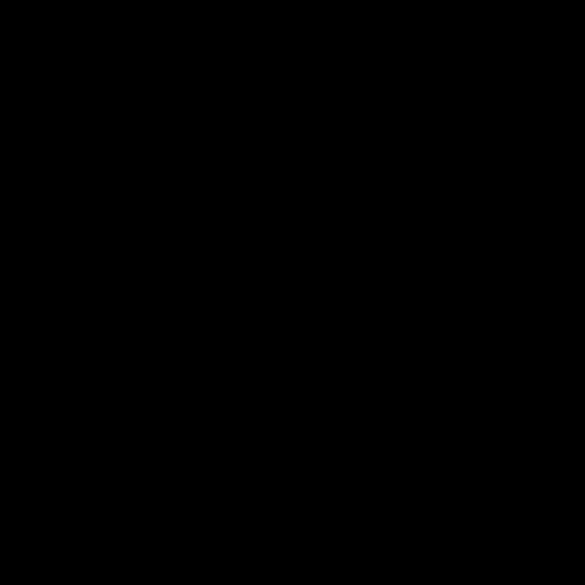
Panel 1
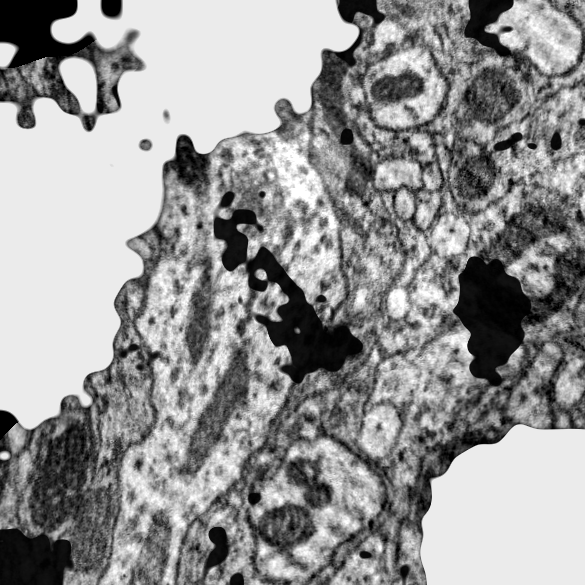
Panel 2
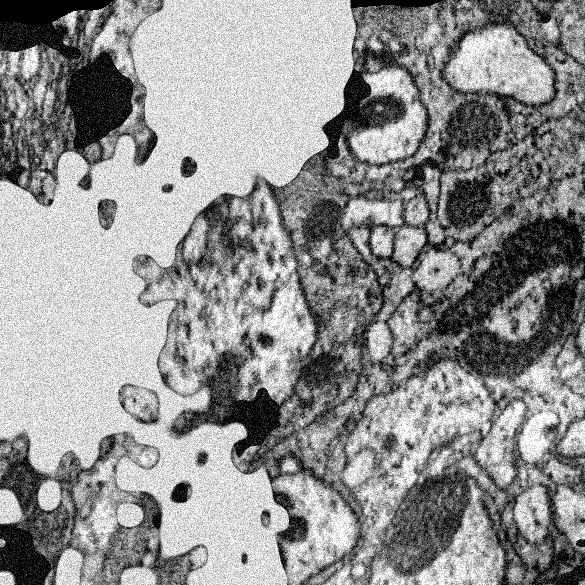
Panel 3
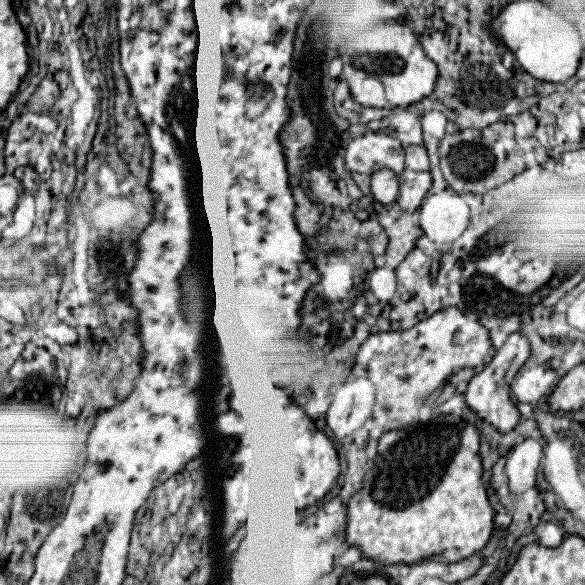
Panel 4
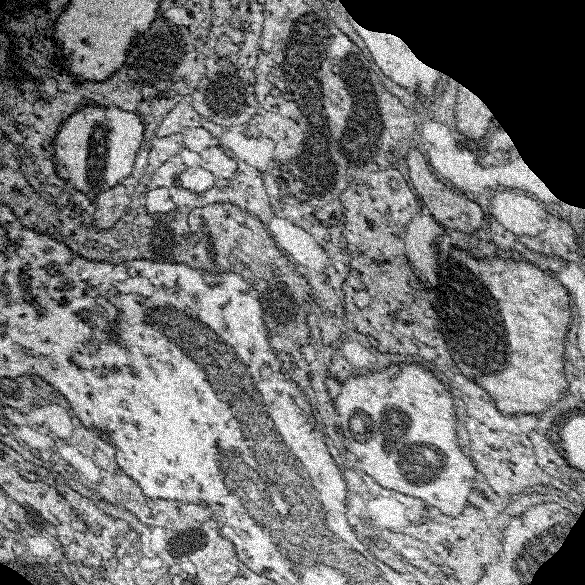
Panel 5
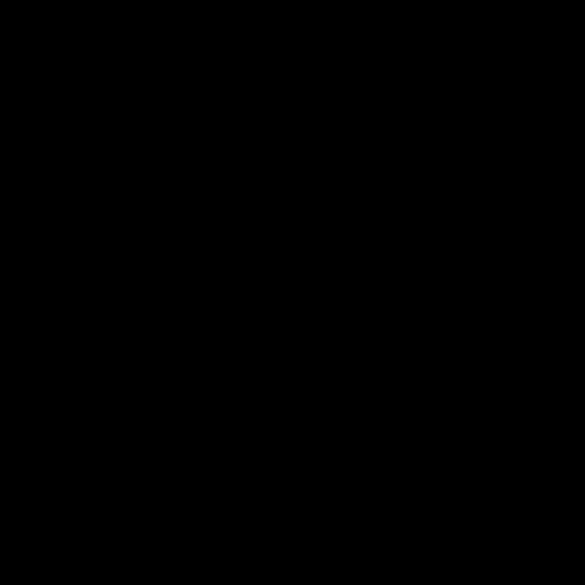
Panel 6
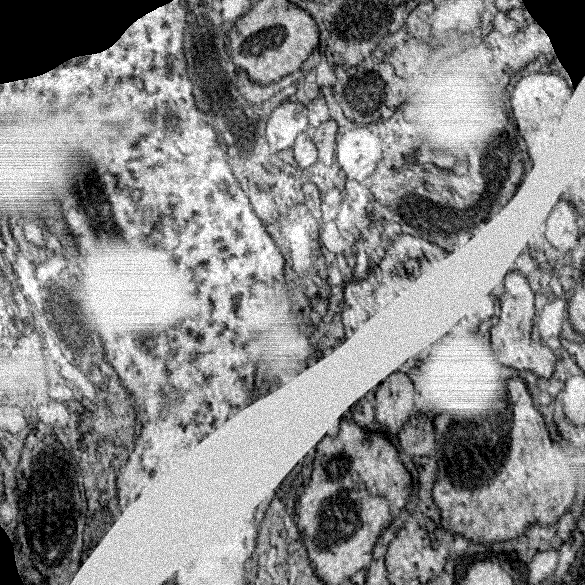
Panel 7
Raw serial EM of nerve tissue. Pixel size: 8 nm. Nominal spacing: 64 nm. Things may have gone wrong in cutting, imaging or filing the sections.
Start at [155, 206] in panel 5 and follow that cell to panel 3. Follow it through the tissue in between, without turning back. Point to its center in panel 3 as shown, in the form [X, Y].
[380, 213]

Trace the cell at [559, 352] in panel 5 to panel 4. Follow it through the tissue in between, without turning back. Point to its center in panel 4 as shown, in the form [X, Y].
[423, 499]

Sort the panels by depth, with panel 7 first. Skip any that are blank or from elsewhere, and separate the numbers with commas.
7, 4, 2, 3, 5

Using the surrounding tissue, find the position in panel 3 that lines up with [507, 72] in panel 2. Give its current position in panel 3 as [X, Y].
[490, 105]

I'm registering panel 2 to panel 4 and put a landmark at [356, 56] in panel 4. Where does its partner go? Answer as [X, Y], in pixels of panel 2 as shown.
[380, 84]

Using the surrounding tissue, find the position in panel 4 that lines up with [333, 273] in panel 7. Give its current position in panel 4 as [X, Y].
[370, 314]

